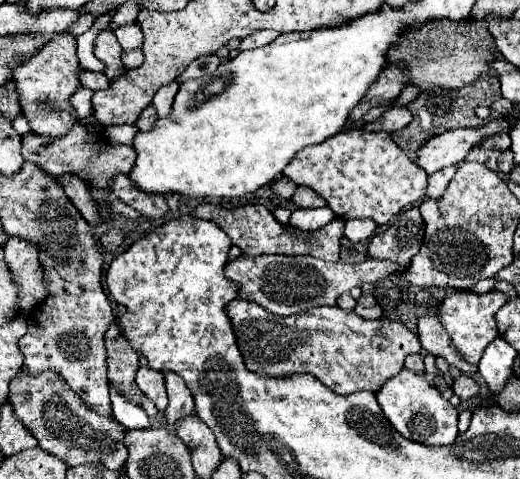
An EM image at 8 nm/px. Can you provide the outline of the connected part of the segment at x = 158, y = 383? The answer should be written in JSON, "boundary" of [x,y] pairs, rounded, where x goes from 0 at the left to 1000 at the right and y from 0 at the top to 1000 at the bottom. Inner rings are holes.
{"boundary":[[[269,764],[269,772],[262,777],[262,802],[300,843],[308,860],[319,856],[323,827],[319,827],[319,797],[312,777],[300,777],[285,764]]]}

